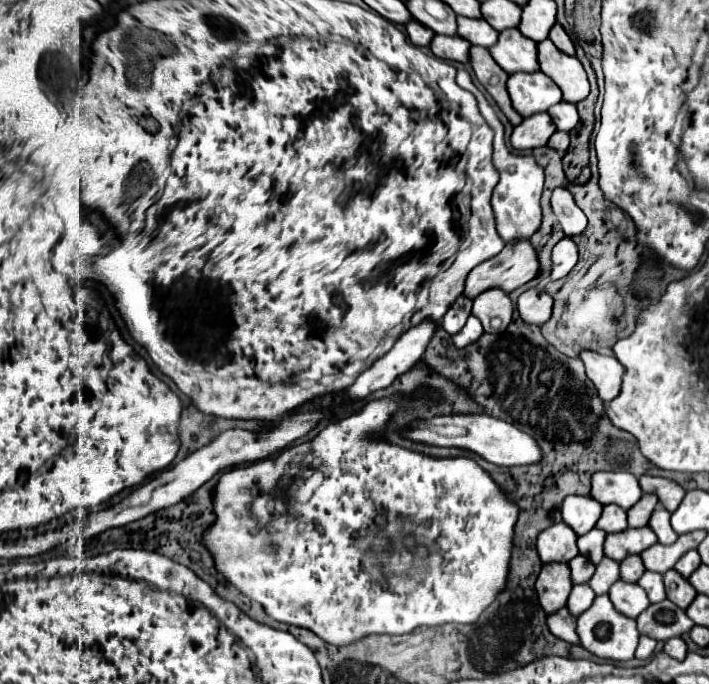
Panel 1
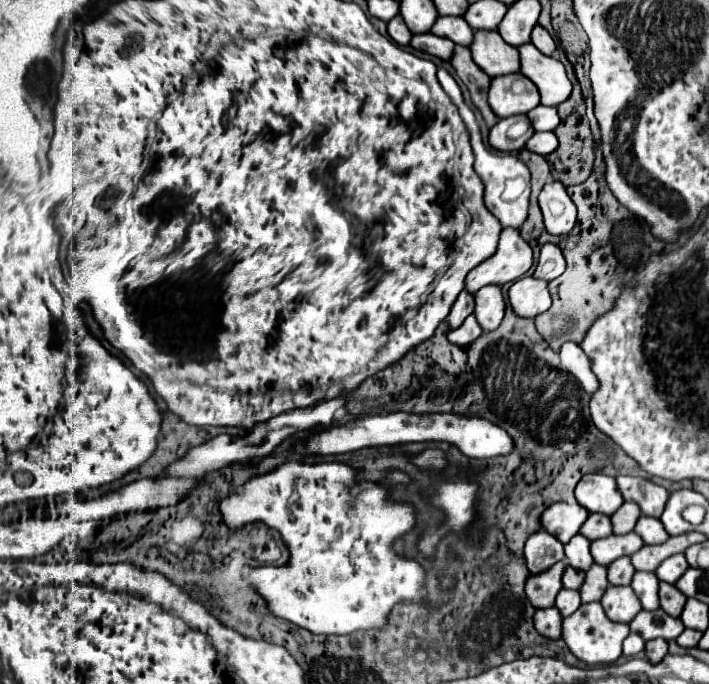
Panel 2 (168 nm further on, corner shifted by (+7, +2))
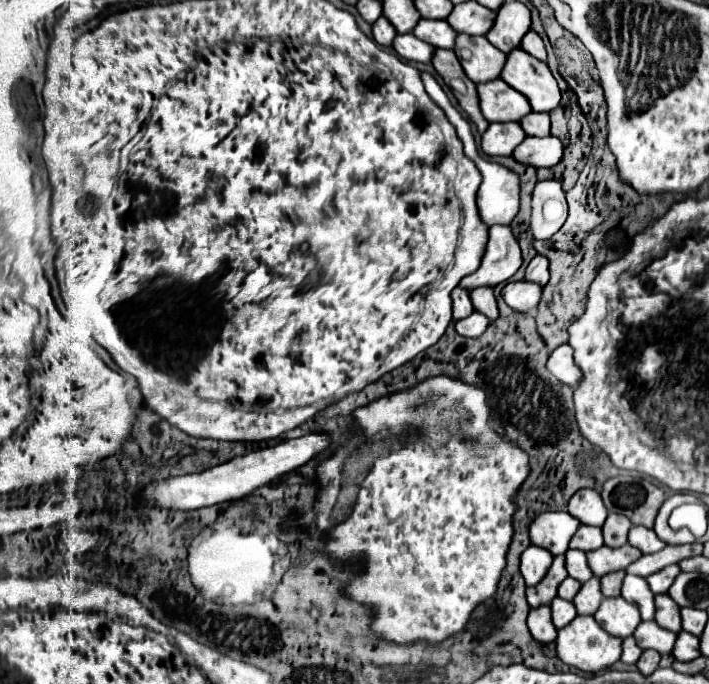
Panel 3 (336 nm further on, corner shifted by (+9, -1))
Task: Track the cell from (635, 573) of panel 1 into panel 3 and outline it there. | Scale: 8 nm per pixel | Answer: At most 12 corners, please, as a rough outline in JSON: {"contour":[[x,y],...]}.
{"contour":[[623,570],[601,576],[603,596],[621,594]]}

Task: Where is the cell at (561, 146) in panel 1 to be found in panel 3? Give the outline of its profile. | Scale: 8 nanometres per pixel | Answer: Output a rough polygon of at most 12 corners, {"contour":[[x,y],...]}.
{"contour":[[529,136],[513,158],[549,168],[561,160],[559,138]]}

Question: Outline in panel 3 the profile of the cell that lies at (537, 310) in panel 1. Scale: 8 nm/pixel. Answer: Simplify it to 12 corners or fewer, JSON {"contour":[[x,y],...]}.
{"contour":[[509,282],[501,296],[517,312],[535,312],[539,284]]}

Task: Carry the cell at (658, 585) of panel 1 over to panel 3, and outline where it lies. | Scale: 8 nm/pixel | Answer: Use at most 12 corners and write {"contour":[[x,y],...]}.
{"contour":[[627,574],[621,596],[653,620],[655,602],[645,578]]}

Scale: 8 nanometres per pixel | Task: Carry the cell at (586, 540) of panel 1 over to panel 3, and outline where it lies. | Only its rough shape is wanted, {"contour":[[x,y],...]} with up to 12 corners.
{"contour":[[583,550],[565,552],[567,572],[587,582],[593,576]]}

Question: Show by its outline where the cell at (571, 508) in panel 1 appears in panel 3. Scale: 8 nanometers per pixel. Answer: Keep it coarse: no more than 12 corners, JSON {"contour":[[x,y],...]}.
{"contour":[[563,510],[531,524],[531,544],[565,554],[581,522]]}

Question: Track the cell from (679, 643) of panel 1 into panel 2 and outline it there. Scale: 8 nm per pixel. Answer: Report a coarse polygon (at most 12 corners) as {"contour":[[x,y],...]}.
{"contour":[[655,639],[645,643],[645,655],[659,663],[667,655],[667,641]]}

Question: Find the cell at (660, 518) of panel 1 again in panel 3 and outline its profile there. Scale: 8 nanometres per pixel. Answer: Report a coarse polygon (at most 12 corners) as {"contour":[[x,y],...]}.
{"contour":[[631,526],[629,544],[643,554],[665,548],[645,526]]}

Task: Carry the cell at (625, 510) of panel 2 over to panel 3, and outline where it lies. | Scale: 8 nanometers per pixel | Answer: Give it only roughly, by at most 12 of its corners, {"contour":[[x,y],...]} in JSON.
{"contour":[[609,514],[603,524],[605,546],[627,542],[631,528],[623,514]]}

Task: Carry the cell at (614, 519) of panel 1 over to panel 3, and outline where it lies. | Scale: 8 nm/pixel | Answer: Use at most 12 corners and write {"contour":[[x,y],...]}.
{"contour":[[581,526],[569,544],[589,552],[603,546],[597,526]]}

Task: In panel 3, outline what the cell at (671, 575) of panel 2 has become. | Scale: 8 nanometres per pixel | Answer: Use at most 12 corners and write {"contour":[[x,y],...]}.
{"contour":[[671,564],[647,578],[653,594],[667,592],[681,572]]}

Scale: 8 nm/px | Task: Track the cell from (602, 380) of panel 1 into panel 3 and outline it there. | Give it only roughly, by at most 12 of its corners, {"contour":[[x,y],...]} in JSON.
{"contour":[[569,344],[557,346],[547,368],[563,384],[579,386],[581,368]]}

